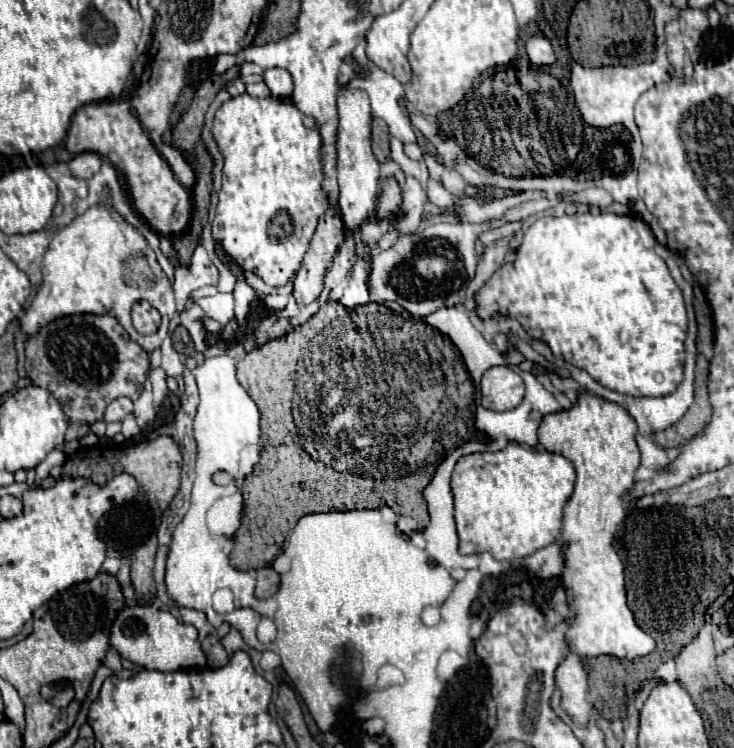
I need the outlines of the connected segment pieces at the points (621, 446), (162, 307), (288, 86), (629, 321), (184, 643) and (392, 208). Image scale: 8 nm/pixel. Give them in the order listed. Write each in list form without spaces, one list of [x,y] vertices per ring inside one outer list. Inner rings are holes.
[[[584,392],[570,410],[548,414],[542,420],[542,426],[538,428],[540,444],[548,452],[562,454],[564,458],[568,458],[574,464],[576,474],[578,474],[574,492],[564,506],[564,522],[562,522],[562,534],[560,534],[560,542],[564,544],[564,550],[562,550],[564,570],[562,570],[560,586],[564,588],[568,606],[570,606],[570,618],[566,618],[568,622],[566,644],[570,648],[570,654],[556,668],[556,686],[562,692],[562,700],[560,700],[562,710],[580,728],[588,724],[588,716],[590,716],[586,660],[602,656],[602,654],[616,656],[620,660],[634,660],[656,650],[656,640],[636,624],[636,618],[632,610],[628,608],[626,586],[624,586],[624,578],[626,578],[624,562],[620,560],[620,556],[616,554],[612,546],[618,526],[626,520],[624,496],[634,488],[634,474],[640,466],[640,452],[638,452],[634,436],[636,436],[634,420],[630,418],[630,414],[626,414],[626,410],[622,410],[622,406],[614,406],[612,402],[606,402],[588,392]]]
[[[96,204],[88,208],[82,216],[74,218],[66,228],[62,228],[50,242],[44,260],[42,260],[42,284],[32,300],[28,312],[22,316],[20,326],[26,334],[36,334],[46,322],[66,316],[66,314],[110,314],[122,322],[130,338],[138,342],[146,352],[152,352],[154,348],[160,348],[168,322],[176,314],[176,302],[172,294],[172,284],[168,276],[164,276],[160,270],[156,274],[156,284],[150,288],[134,288],[126,286],[122,280],[124,266],[130,258],[142,256],[142,252],[152,252],[143,235],[132,225],[128,224],[112,206],[108,204]],[[134,300],[148,300],[160,314],[162,314],[162,326],[152,336],[142,336],[134,330],[130,320],[130,308]]]
[[[270,68],[264,72],[264,82],[274,98],[288,98],[292,94],[292,76],[284,68]]]
[[[574,214],[574,216],[562,216],[562,218],[538,218],[530,228],[526,228],[524,238],[520,246],[512,252],[506,254],[504,264],[500,266],[498,272],[492,274],[492,278],[474,294],[476,300],[476,314],[478,318],[492,318],[492,316],[512,316],[516,318],[524,330],[528,332],[530,338],[542,340],[550,346],[552,354],[576,368],[586,370],[596,382],[610,390],[618,390],[622,394],[642,394],[642,396],[658,396],[658,394],[670,394],[678,382],[682,382],[682,366],[684,366],[684,340],[686,340],[686,308],[684,308],[684,298],[680,288],[676,286],[674,278],[670,276],[670,270],[666,262],[656,254],[654,244],[656,238],[654,234],[650,236],[640,236],[632,228],[632,218],[630,216],[618,216],[618,214],[598,214],[592,216],[588,214]]]
[[[150,606],[124,608],[110,630],[110,644],[122,658],[146,670],[180,670],[186,666],[206,666],[206,654],[198,640],[198,630],[190,624],[178,622],[170,612]]]
[[[380,180],[380,198],[378,198],[378,206],[376,212],[380,216],[392,216],[396,212],[400,212],[400,204],[402,204],[402,192],[396,180]]]

